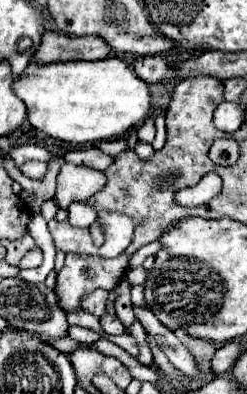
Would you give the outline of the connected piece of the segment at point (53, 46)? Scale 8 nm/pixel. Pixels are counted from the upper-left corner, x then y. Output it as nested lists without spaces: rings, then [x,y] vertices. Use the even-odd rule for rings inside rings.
[[[45,30],[35,58],[49,64],[57,60],[101,60],[109,54],[111,48],[97,36],[65,36],[57,30]]]

